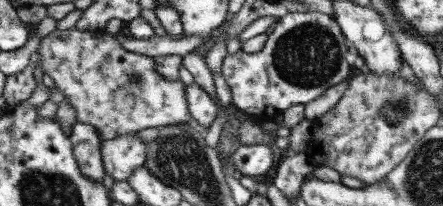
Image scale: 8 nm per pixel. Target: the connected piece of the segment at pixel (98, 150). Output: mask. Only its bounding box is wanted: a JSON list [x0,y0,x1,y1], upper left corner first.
[70,121,106,181]

